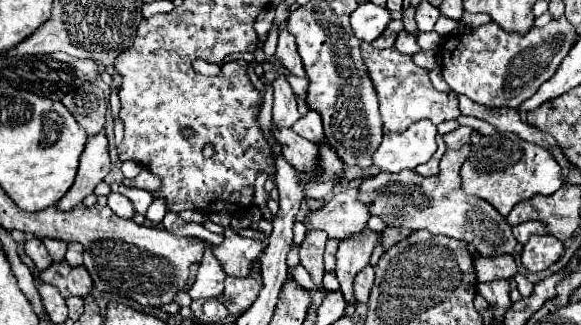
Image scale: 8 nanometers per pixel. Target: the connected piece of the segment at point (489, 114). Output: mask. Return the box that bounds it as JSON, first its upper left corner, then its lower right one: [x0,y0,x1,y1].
[459,95,557,147]

